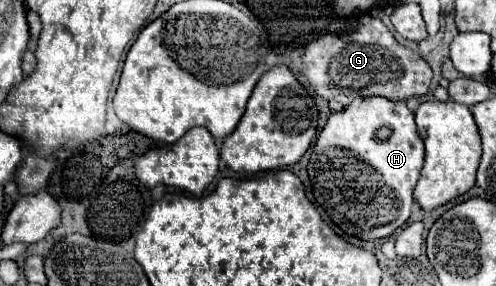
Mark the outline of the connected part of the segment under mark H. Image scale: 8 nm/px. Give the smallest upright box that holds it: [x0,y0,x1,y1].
[309,97,423,239]

